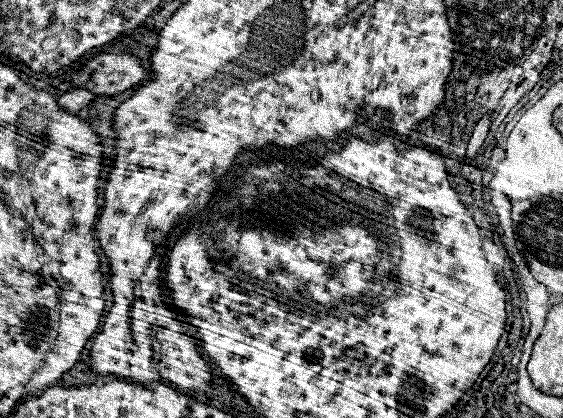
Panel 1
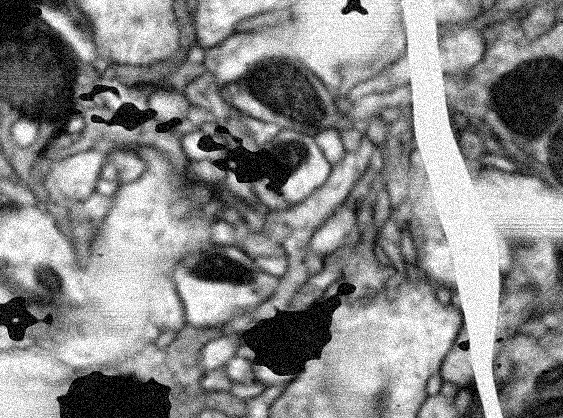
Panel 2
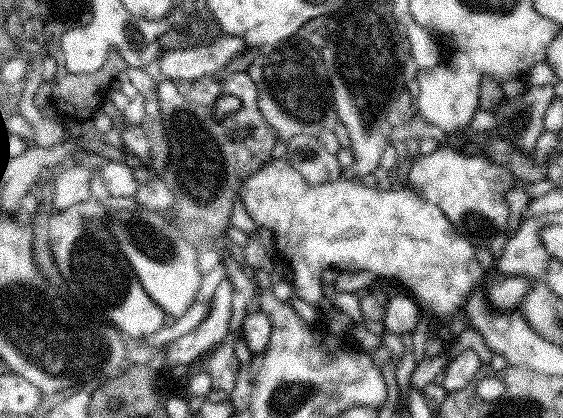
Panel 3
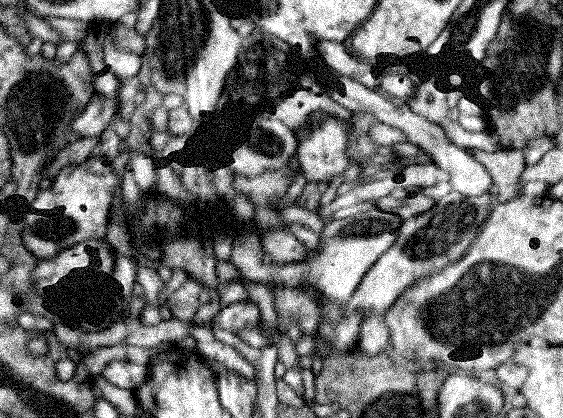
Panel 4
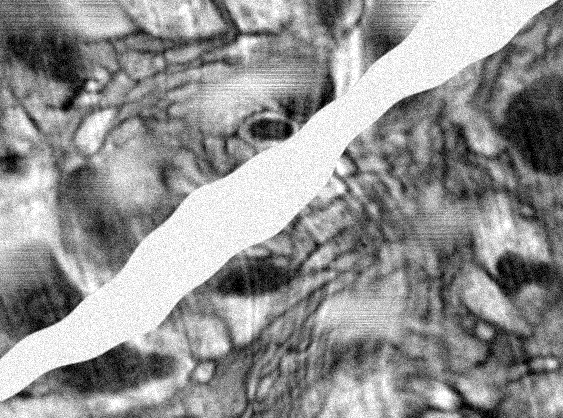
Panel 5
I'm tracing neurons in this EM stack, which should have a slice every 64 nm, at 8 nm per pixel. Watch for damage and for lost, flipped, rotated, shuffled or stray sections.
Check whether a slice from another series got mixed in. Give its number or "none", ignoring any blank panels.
1

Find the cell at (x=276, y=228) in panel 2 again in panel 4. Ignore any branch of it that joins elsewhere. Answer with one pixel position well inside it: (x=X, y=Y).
(x=312, y=241)

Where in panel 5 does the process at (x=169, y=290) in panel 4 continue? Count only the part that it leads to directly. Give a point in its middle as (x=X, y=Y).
(x=412, y=269)

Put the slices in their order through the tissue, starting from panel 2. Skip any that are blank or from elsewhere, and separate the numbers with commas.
2, 5, 4, 3

